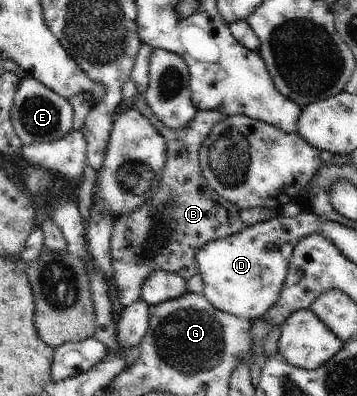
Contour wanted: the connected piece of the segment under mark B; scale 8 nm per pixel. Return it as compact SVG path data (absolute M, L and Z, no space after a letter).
M143 43L138 50L134 67L130 78L136 82L137 94L132 99L135 103L136 109L145 118L148 118L153 126L164 136L167 140L168 159L166 167L162 170L159 182L154 187L155 192L149 194L150 200L142 207L139 207L137 211L133 211L129 216L120 216L114 222L114 229L110 238L110 255L112 266L112 279L114 284L114 292L116 293L116 302L124 308L127 308L130 304L133 304L141 296L141 289L145 277L153 272L155 269L163 269L164 271L176 272L179 276L182 276L185 280L191 278L194 274L199 273L199 265L196 261L196 254L200 248L203 248L205 244L211 241L218 241L219 239L227 238L228 236L238 233L243 230L244 224L240 219L240 210L231 204L228 200L225 200L219 193L216 193L205 180L203 176L200 162L199 162L199 149L205 138L207 138L208 132L221 122L225 116L218 110L204 110L197 111L193 120L186 127L170 129L166 127L161 120L159 120L155 113L151 110L151 107L145 100L145 93L149 86L149 65L151 55L155 50L155 46L147 43Z

